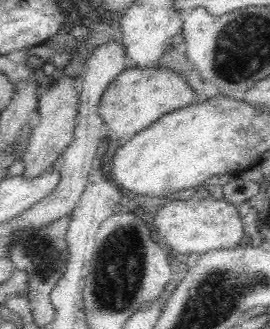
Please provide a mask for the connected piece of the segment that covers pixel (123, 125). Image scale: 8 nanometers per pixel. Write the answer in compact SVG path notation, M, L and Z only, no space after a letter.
M159 66L154 69L128 67L121 75L116 76L102 95L102 102L98 107L104 121L102 133L112 140L132 139L161 116L185 105L194 104L196 100L195 90L184 77L172 69Z

